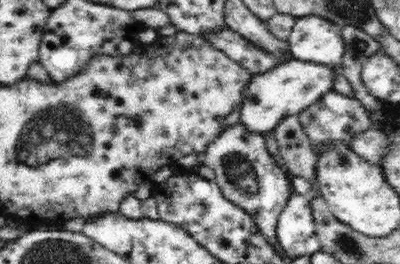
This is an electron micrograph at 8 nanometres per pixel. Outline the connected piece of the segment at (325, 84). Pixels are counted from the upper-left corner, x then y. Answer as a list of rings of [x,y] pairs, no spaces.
[[[299,59],[288,60],[269,71],[257,74],[243,93],[239,122],[251,132],[264,135],[278,125],[279,120],[289,114],[299,114],[323,95],[333,91],[339,68],[325,63],[312,63]]]

